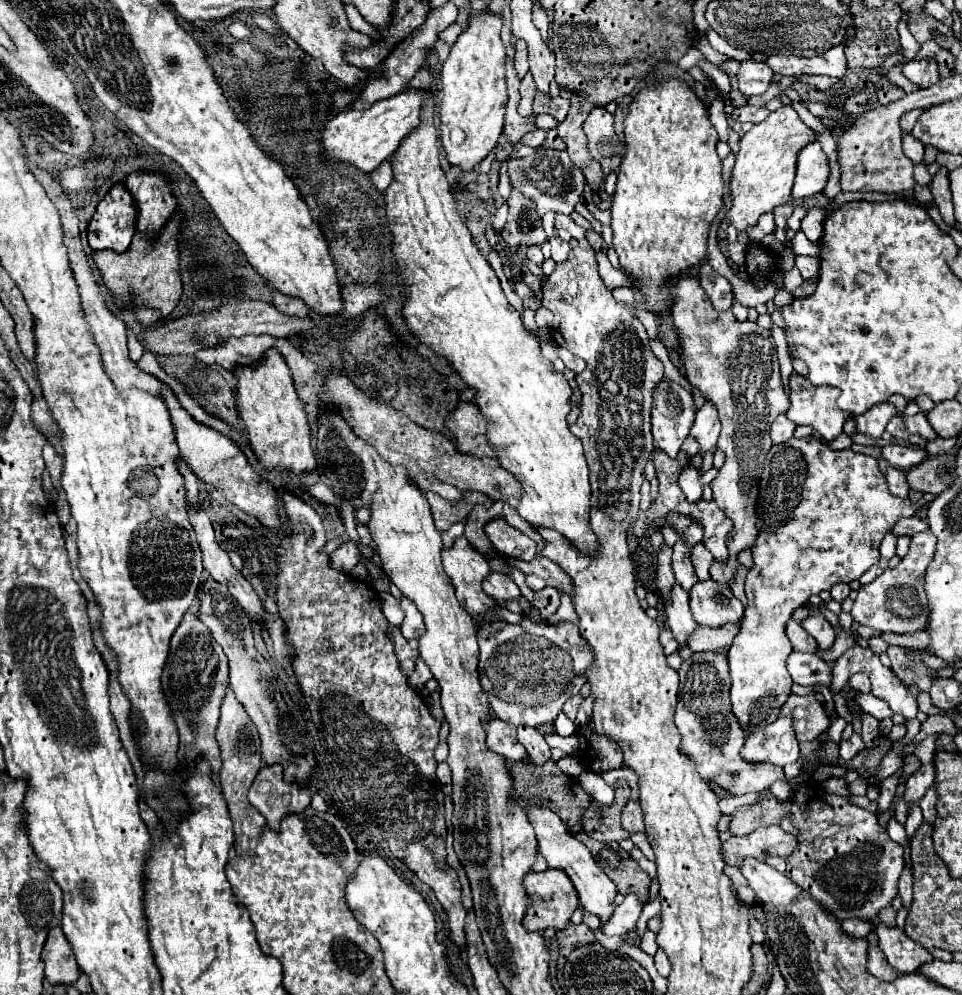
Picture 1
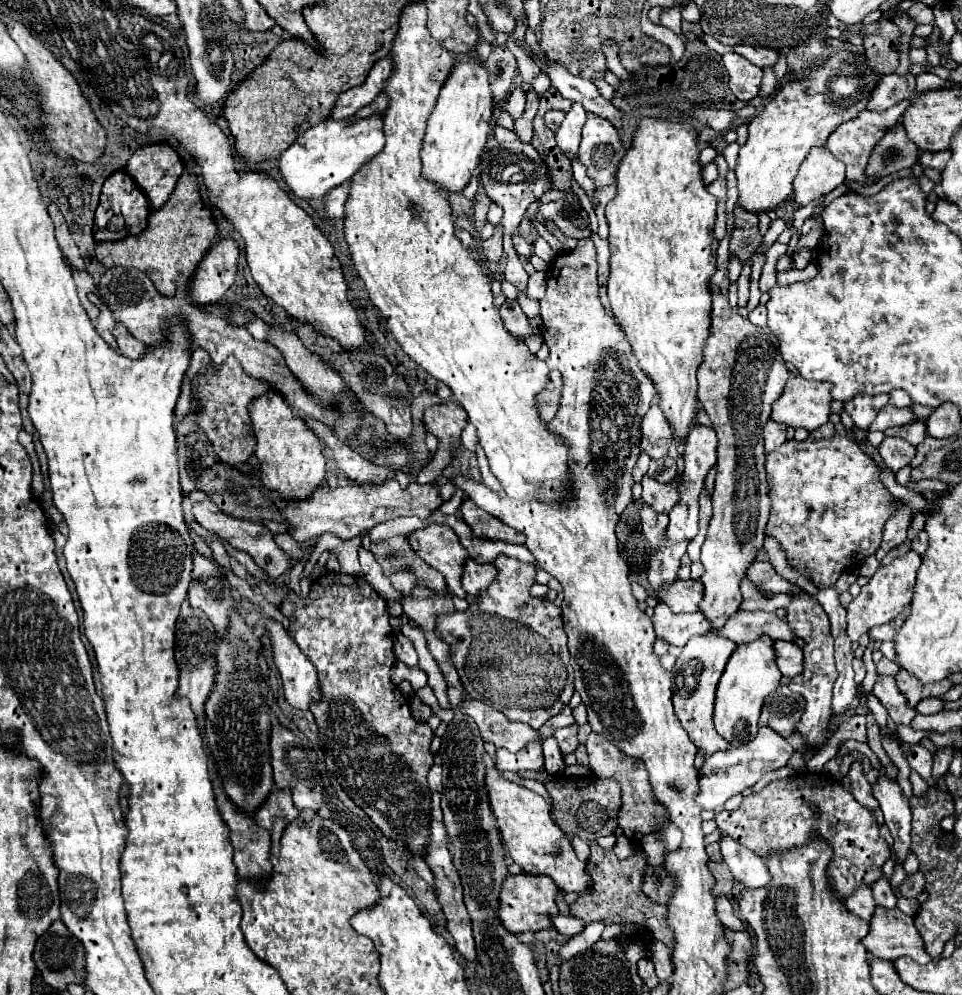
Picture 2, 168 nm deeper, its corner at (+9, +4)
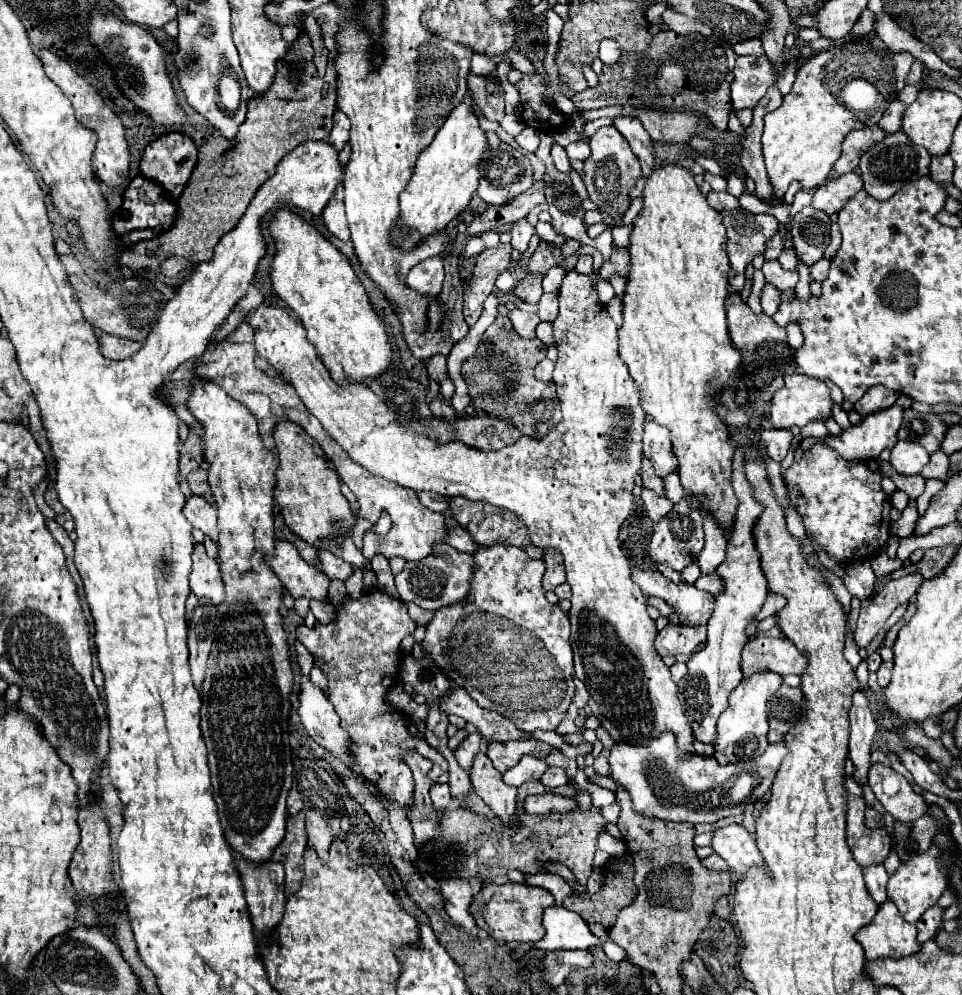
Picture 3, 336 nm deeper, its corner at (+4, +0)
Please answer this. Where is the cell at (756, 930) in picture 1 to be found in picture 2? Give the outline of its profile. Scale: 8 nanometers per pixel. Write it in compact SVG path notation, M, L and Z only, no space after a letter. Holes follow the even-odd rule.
M718 897L716 913L718 913L718 919L724 923L724 927L728 927L732 931L744 931L746 929L746 923L742 919L738 919L728 897Z

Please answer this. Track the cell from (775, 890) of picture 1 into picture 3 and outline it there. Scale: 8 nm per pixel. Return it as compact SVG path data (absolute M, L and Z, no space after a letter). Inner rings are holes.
M731 823L717 829L713 833L711 847L737 875L743 875L753 865L761 865L761 853L755 845L755 839L743 825Z

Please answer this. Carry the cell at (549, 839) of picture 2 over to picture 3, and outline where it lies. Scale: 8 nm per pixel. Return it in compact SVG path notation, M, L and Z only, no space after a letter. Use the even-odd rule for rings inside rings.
M477 753L473 767L471 767L471 783L477 795L495 811L505 825L509 817L515 813L515 787L503 783L501 773L491 765L491 759L485 753Z

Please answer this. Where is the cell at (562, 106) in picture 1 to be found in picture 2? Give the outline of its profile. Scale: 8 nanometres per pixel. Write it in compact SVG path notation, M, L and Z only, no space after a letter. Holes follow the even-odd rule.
M556 109L546 111L546 125L548 125L548 129L556 131L556 129L560 127L560 123L562 123L562 119L564 119L564 117L564 111L556 111Z

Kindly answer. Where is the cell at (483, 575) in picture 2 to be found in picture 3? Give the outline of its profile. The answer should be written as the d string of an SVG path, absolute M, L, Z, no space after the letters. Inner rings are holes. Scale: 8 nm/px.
M435 543L433 553L419 561L407 561L403 571L395 577L397 593L407 603L413 601L427 611L437 611L445 605L461 601L469 591L469 577L473 575L473 555L461 553L447 543Z

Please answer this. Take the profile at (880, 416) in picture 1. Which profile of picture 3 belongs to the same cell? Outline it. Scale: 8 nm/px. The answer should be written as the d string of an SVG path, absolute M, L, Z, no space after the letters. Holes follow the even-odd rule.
M877 385L877 387L871 387L853 407L861 417L865 417L865 415L871 415L873 411L881 411L881 409L891 407L897 401L897 397L899 395L895 391L889 391L887 387Z

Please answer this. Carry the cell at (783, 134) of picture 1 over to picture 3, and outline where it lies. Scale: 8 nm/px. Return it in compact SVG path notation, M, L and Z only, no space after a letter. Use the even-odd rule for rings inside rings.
M871 35L839 39L831 49L817 53L805 65L801 65L791 93L783 97L783 105L765 117L763 157L777 199L785 195L791 181L801 181L803 189L819 187L827 181L835 161L841 155L841 143L847 137L847 133L851 133L853 129L863 129L879 123L889 103L897 99L899 89L905 87L905 75L909 73L911 63L911 53L895 53L877 35Z

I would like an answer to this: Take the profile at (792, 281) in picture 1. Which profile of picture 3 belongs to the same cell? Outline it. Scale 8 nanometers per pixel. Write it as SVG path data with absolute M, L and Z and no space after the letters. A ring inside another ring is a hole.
M787 247L787 249L781 251L779 263L781 263L781 267L787 269L787 271L797 271L797 257L793 255L793 247Z

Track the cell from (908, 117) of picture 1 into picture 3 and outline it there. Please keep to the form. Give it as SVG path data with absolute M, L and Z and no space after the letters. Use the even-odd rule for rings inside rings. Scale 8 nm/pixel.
M903 131L887 135L881 143L873 145L861 157L859 167L861 167L861 177L863 177L863 183L865 183L865 191L873 199L885 201L893 193L897 193L905 183L929 175L929 161L931 161L931 155L927 153L927 149L919 147L919 145L913 145L913 141Z

